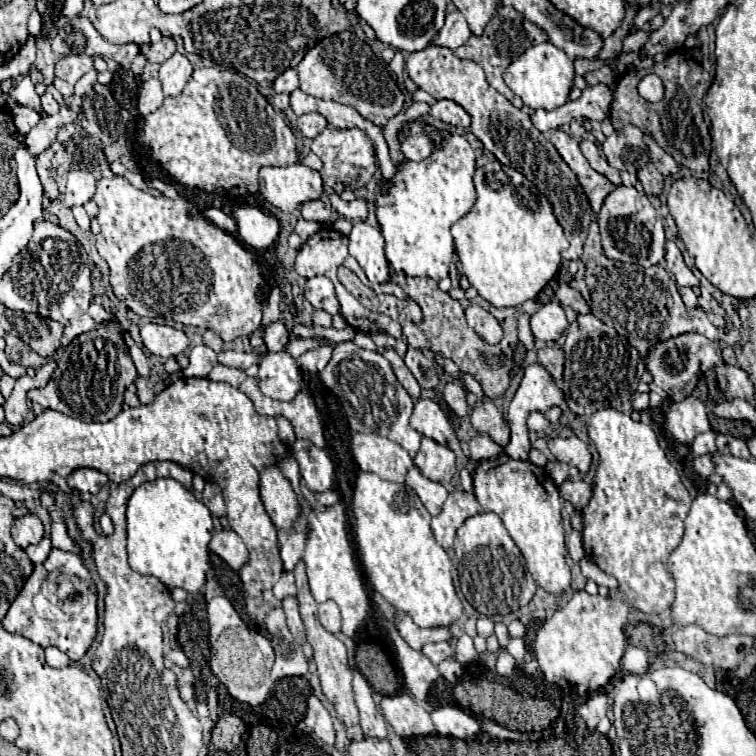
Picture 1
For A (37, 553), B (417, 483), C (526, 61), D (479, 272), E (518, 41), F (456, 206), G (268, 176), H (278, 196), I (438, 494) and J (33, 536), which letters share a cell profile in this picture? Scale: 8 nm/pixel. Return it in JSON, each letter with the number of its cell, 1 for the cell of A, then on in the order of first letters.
{"A":1,"B":2,"C":3,"D":4,"E":5,"F":6,"G":7,"H":7,"I":2,"J":8}

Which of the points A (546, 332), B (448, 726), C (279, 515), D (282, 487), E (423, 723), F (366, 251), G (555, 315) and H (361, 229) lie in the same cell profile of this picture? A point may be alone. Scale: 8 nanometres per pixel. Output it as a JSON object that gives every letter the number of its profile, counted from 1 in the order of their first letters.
{"A":1,"B":2,"C":3,"D":3,"E":4,"F":5,"G":1,"H":5}

